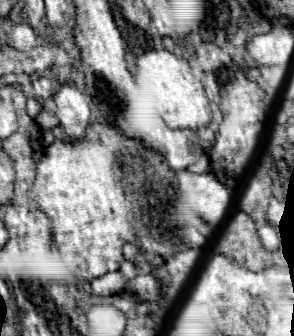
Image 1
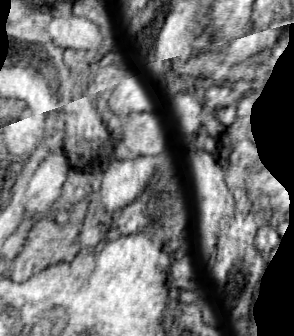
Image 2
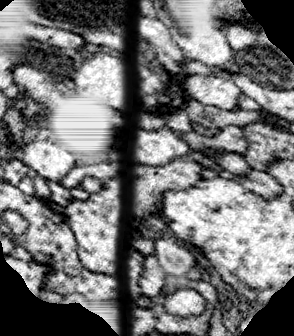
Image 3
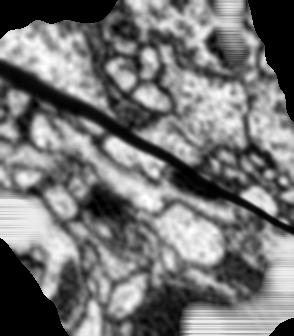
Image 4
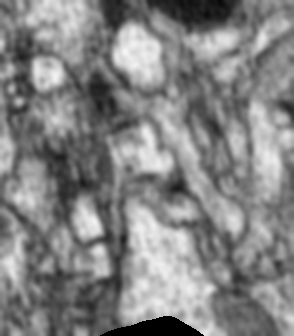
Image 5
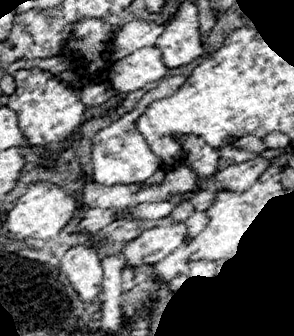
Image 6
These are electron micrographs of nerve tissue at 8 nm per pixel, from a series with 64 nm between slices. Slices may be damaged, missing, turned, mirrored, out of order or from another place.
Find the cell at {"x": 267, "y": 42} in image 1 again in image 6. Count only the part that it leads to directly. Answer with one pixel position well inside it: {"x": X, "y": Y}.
{"x": 81, "y": 265}

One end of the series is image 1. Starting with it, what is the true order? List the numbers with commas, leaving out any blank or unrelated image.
1, 2, 3, 4, 5, 6

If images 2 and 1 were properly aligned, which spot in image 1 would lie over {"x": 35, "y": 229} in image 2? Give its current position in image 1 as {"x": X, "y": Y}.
{"x": 248, "y": 221}

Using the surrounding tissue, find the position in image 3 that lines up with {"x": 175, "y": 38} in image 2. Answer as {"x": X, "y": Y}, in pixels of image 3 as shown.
{"x": 32, "y": 87}

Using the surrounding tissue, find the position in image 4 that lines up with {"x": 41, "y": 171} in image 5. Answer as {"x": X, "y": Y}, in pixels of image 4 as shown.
{"x": 218, "y": 122}

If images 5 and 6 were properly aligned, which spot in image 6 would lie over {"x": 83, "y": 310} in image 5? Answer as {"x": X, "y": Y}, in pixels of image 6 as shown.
{"x": 212, "y": 10}

